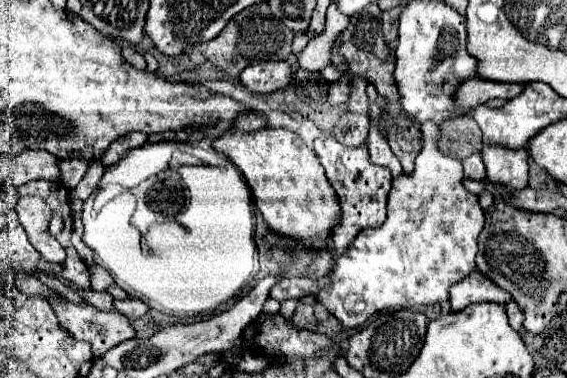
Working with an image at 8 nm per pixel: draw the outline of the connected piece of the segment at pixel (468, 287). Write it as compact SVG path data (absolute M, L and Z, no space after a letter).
M473 271L463 281L455 283L449 293L451 309L461 311L471 303L479 301L495 301L495 303L507 303L511 295L505 289L499 289L489 277L483 277L479 271Z

